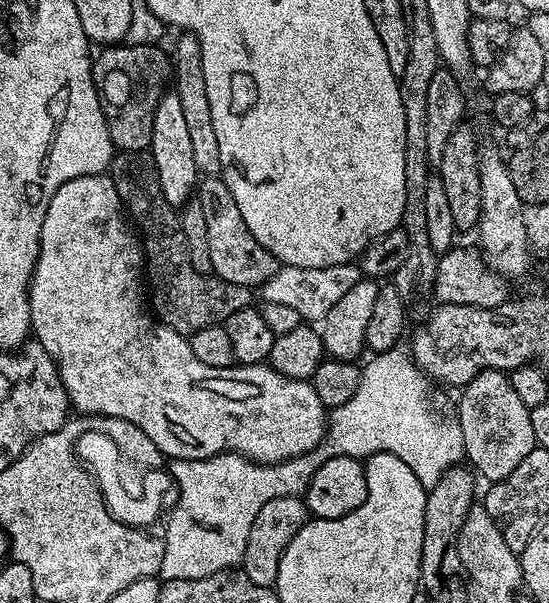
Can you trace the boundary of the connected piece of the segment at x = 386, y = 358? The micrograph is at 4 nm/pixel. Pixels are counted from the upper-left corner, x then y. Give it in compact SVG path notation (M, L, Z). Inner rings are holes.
M395 349L375 354L373 358L370 364L362 367L360 389L352 401L329 412L328 434L324 442L307 455L297 455L295 459L285 459L283 463L255 463L244 455L227 453L213 455L211 459L175 459L169 464L171 467L168 467L168 471L176 493L178 489L178 500L174 503L174 512L164 530L166 552L158 570L163 580L208 577L217 571L237 568L244 557L244 545L248 545L248 532L252 530L252 521L256 521L256 513L260 513L260 509L264 509L272 497L301 496L312 481L316 469L331 455L347 455L361 460L381 451L398 455L400 461L404 461L404 465L416 473L420 485L427 489L434 487L449 467L463 462L462 434L458 424L454 421L438 423L430 408L431 384L414 366L410 353L404 349Z

